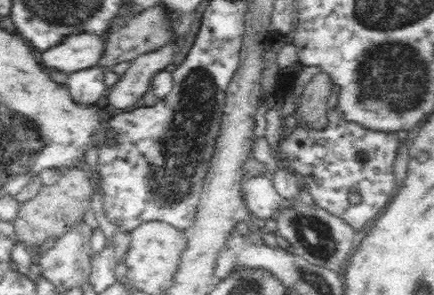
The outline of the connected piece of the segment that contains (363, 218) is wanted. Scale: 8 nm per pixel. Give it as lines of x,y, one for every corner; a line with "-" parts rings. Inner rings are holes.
330,108
328,118
329,124
320,131
306,128
306,126
296,125
290,135
284,137
280,141
278,145
279,152
285,157
284,159
286,161
292,163
292,171
301,174
303,177
308,176
309,174
315,174
316,178
318,178
316,181
310,181
310,189
314,189
312,195
314,195
313,202
315,203
315,206
324,209
327,213
342,218
348,225
356,230
359,237
362,237
362,231
360,231
360,229
366,227
372,219
376,219
376,217
380,215
380,211
388,206
388,199
394,199
396,195
396,191
392,191
392,189
396,190
398,188
398,184
395,182
395,175
392,173
392,171
394,171
392,163
394,163
394,159
396,159
396,150
398,146
397,134
372,131
364,128
361,124
347,122
342,119
342,116
338,115
338,112
334,111
333,108
-
360,153
364,153
364,155
370,157
370,161
366,162
366,165
378,165
378,169
372,169
372,171
374,171
374,177
372,177
374,183
372,183
372,181
364,181
366,175
370,177
370,173
366,173
364,169
360,169
360,165
364,165
364,163
358,161
358,155
360,155
-
342,175
346,175
344,193
342,193
342,189
338,187
340,181
342,181
-
354,185
358,187
358,193
364,197
364,199
362,199
360,203
356,203
356,205
348,201
350,189
352,189

